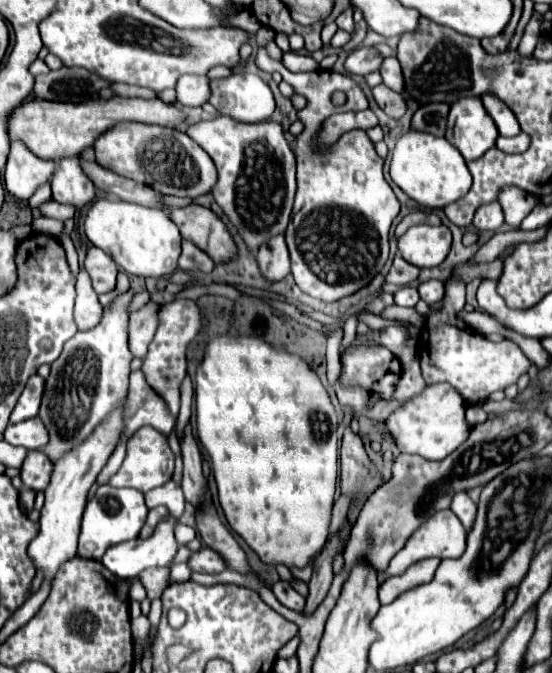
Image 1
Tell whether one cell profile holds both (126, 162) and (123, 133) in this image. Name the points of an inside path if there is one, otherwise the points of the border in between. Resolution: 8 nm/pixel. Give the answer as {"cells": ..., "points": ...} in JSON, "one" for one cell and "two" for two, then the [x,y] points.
{"cells":"one","points":[[125,148]]}

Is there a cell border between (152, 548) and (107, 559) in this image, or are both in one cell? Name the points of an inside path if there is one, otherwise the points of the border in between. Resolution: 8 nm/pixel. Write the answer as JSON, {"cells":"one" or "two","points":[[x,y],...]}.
{"cells":"one","points":[[144,551],[110,564]]}

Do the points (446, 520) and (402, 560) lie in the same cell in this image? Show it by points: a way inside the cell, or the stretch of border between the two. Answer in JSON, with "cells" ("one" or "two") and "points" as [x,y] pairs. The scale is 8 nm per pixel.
{"cells":"one","points":[[425,543]]}

